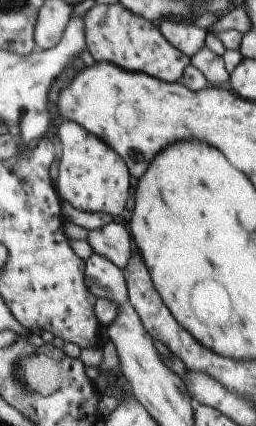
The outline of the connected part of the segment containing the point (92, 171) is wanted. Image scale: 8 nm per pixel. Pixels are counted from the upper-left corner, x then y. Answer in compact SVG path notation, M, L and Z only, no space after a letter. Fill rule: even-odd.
M62 121L56 133L60 140L60 161L57 184L53 188L58 193L57 197L62 199L62 204L84 213L120 215L130 195L130 175L122 158L108 145L104 145L105 142L90 133L86 134L85 129L72 121Z

